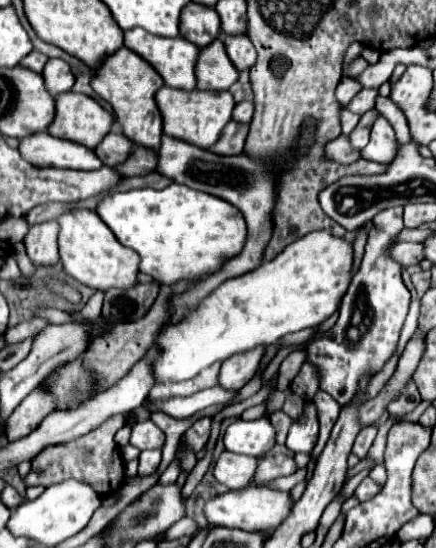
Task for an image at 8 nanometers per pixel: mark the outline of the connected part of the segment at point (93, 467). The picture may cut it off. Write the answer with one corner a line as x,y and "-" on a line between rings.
116,414
112,418
108,418
104,424
100,424
100,428
94,428
92,432
88,432
86,436
78,436
76,440
68,442
68,444
56,444
56,446
46,446
40,454
36,454
32,458
32,470
30,474
24,478
26,486
52,486
64,480
80,480
84,484
90,484
98,496
108,498
114,492
118,492
124,486
124,458
114,442
114,434
126,424
126,414

